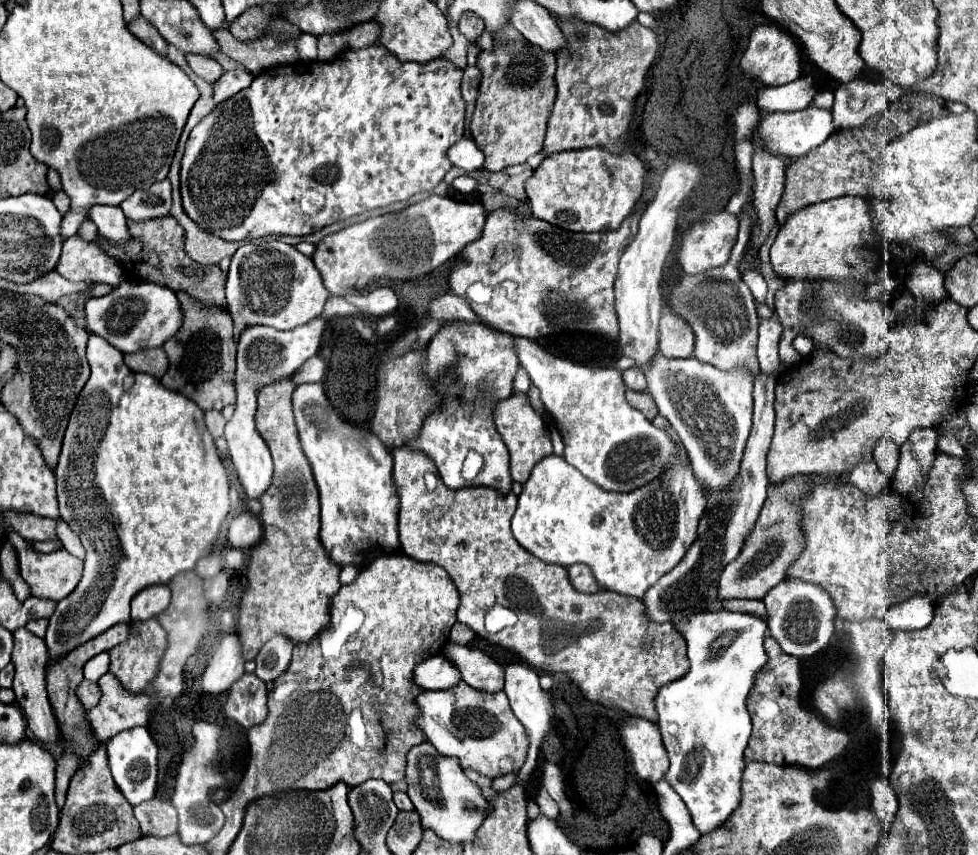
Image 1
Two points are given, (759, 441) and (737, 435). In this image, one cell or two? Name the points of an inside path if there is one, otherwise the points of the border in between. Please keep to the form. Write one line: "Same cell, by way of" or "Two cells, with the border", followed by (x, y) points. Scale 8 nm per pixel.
Two cells, with the border (707, 494), (724, 490), (732, 486), (732, 483), (735, 483), (736, 479), (740, 478), (742, 457), (744, 456), (746, 443), (753, 427), (755, 378)

